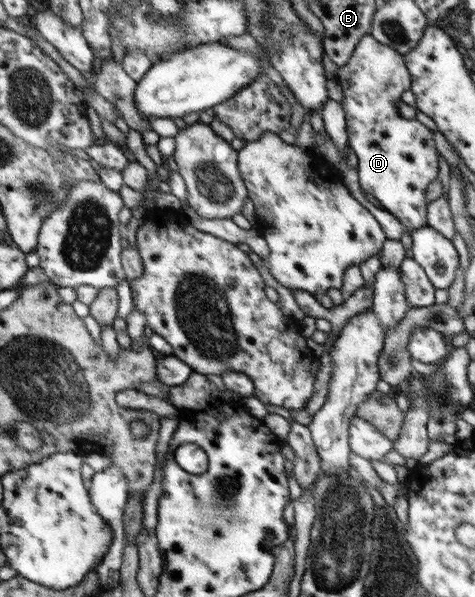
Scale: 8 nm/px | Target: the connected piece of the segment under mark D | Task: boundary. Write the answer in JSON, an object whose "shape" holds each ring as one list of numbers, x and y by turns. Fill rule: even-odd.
{"shape":[[369,33,363,35,350,58,344,66,340,66,335,73,335,79,338,86,341,87,344,95,347,96,346,105,352,102,352,109,344,107,346,113,347,145,354,151,357,157,357,176,359,186,364,193,376,198,379,201,381,209,391,213,404,227,406,234,403,234,398,241,404,246,404,249,411,248,411,237,409,233,412,230,428,225,426,212,428,205,425,203,425,193,428,191,428,185,436,179,438,171,438,155,434,148,432,140,432,130,428,130,420,125,415,118,402,119,396,113,396,101,402,95,402,91,411,89,411,77,409,71,406,71,403,55,390,46,384,45]]}

